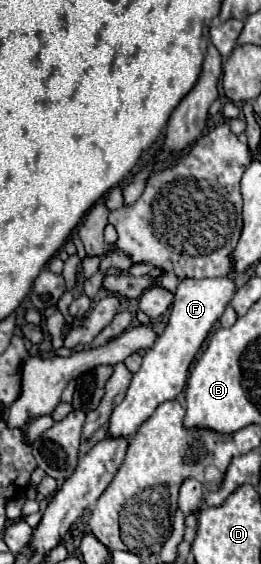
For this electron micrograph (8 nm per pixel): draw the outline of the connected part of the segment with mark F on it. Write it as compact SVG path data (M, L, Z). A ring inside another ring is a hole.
M214 277L214 279L184 279L180 281L174 303L170 311L168 325L162 335L154 341L142 359L140 369L134 373L124 401L114 409L110 417L110 435L112 437L130 437L164 401L176 399L186 385L188 369L200 351L206 335L214 323L222 317L226 305L230 303L236 291L236 281L232 277Z

